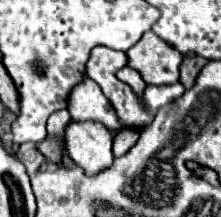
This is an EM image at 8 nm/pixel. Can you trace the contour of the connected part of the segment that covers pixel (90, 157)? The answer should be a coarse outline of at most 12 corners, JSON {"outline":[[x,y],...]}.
{"outline":[[74,122],[66,152],[86,174],[108,168],[112,134],[100,122]]}

